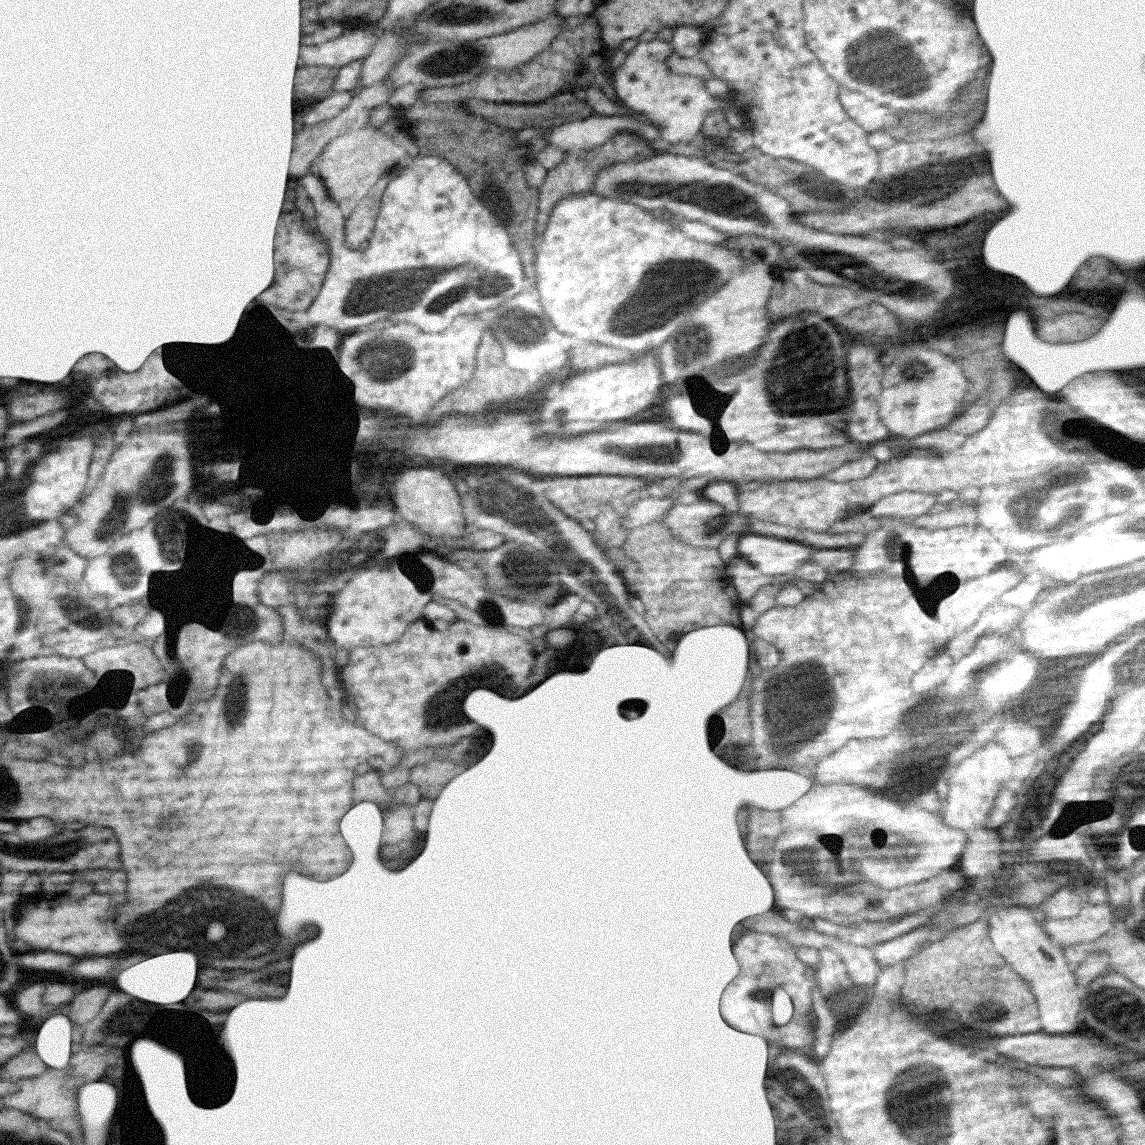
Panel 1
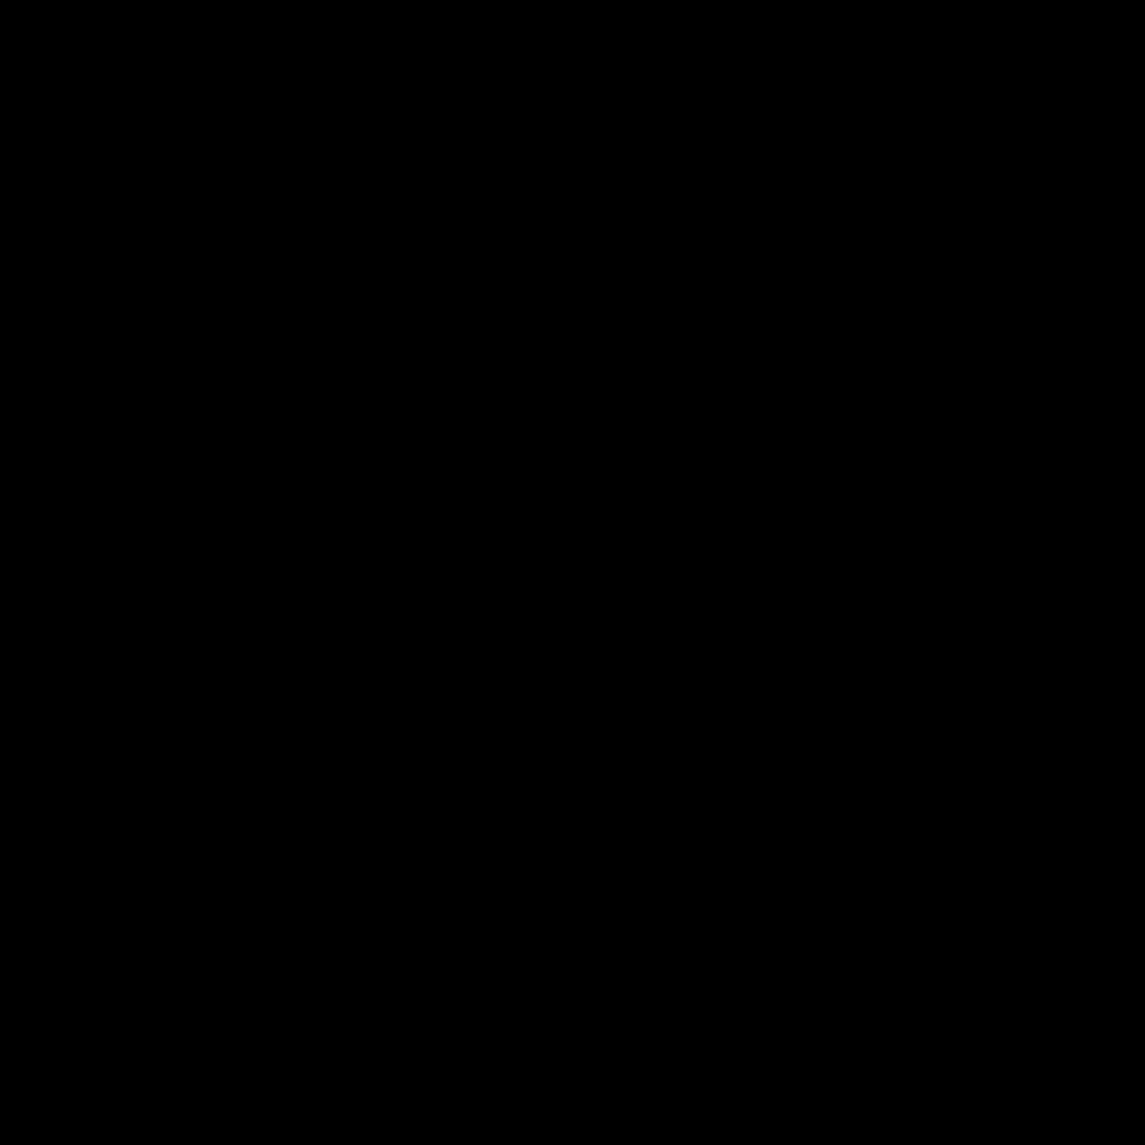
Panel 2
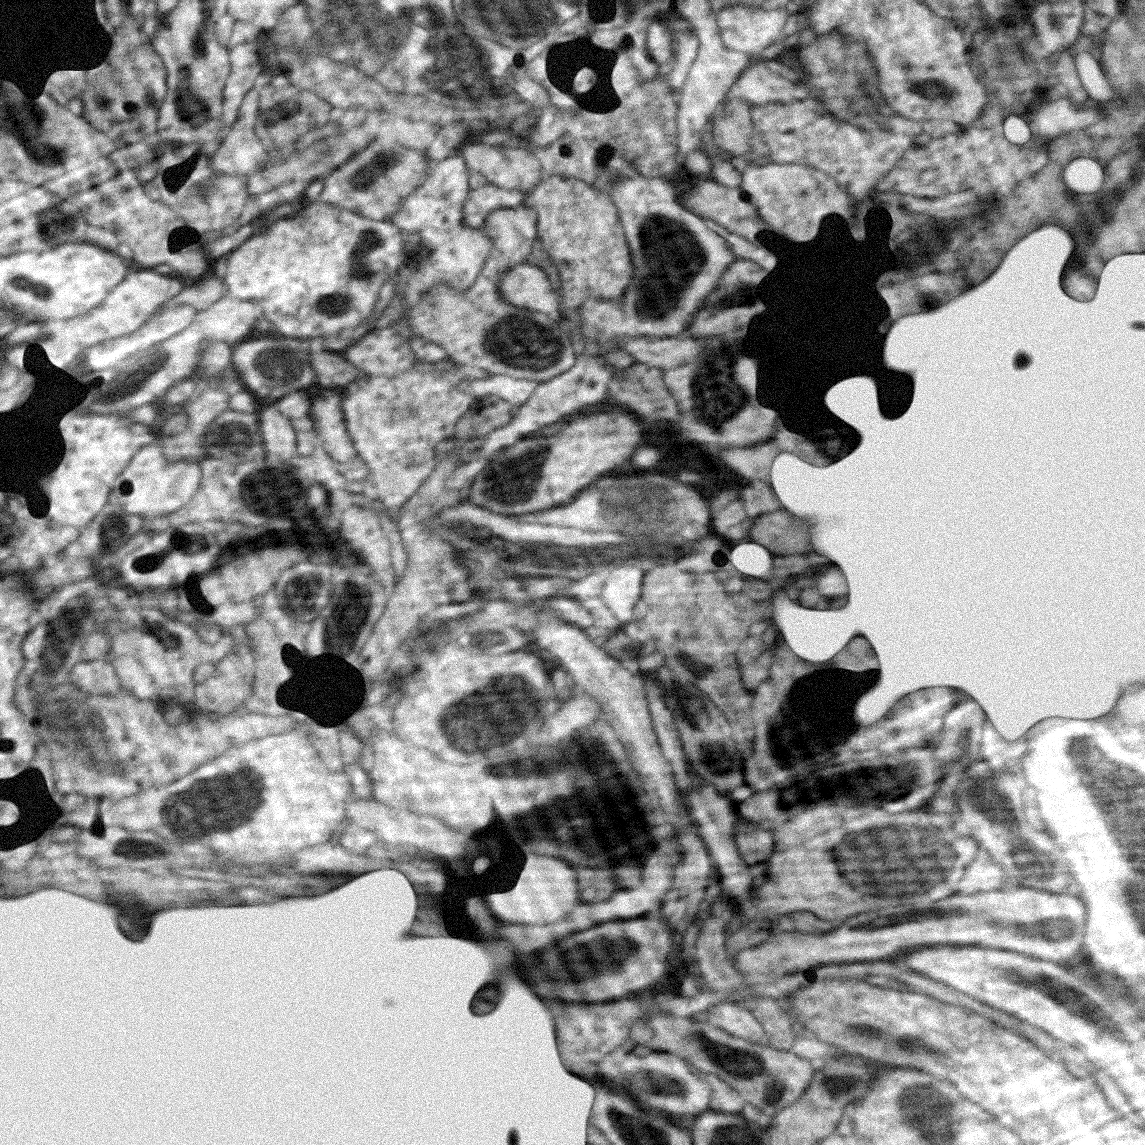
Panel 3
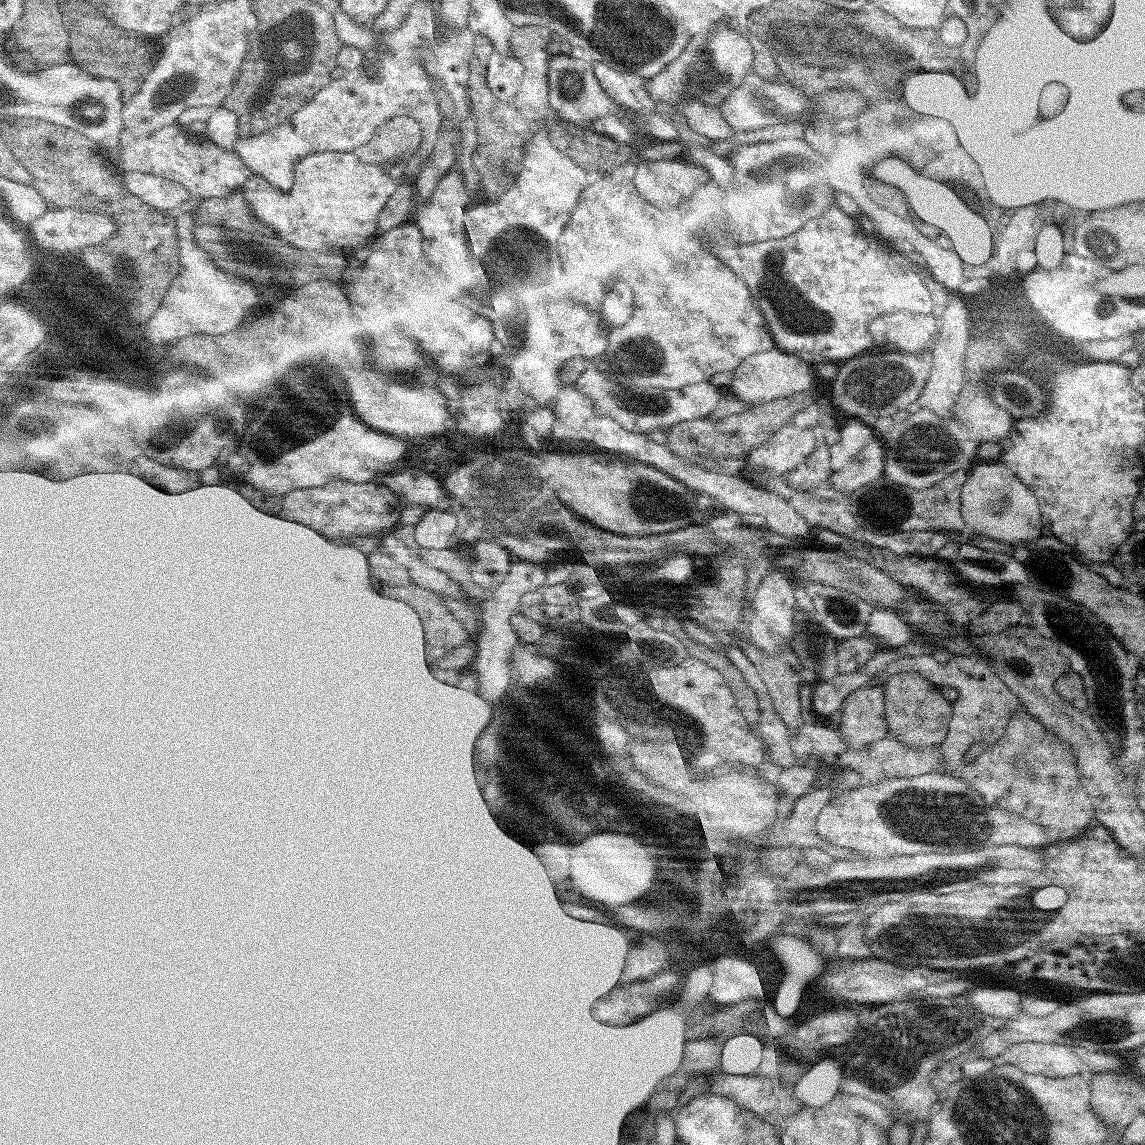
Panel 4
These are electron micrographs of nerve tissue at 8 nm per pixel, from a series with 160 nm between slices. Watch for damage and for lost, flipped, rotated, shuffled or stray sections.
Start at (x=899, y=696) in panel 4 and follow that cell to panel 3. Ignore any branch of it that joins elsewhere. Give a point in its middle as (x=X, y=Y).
(x=233, y=680)

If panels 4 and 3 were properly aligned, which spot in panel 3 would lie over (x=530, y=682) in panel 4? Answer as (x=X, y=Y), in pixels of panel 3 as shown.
(x=613, y=707)

